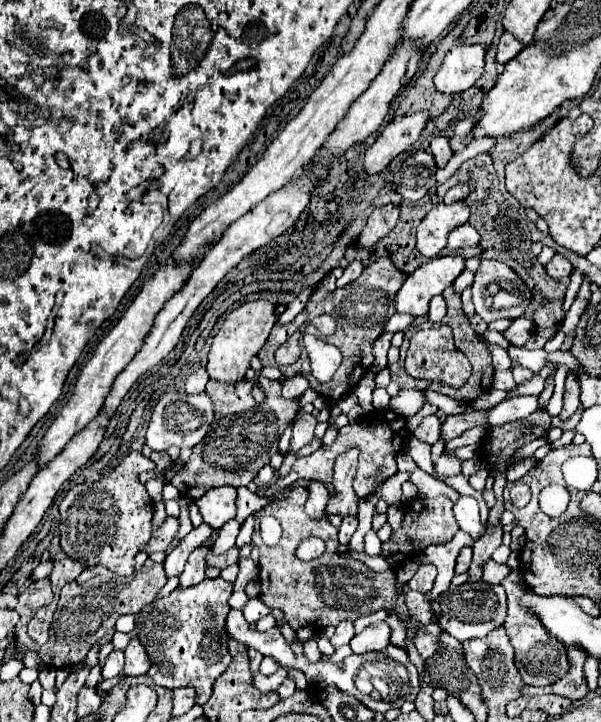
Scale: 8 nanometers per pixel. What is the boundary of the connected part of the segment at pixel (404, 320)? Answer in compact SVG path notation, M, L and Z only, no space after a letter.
M394 313L386 327L384 327L384 333L398 333L398 331L406 331L410 325L412 325L414 317L412 315L404 315L404 313Z

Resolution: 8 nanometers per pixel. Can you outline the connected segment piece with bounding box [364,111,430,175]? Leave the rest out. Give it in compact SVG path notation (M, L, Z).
M418 111L390 121L384 127L384 131L378 135L378 139L366 149L366 157L364 157L366 171L370 175L382 171L394 157L410 149L418 141L428 119L430 119L428 111Z

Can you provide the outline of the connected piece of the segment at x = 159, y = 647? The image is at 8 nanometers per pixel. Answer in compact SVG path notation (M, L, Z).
M206 577L192 587L176 587L168 597L152 601L140 611L140 615L136 615L134 631L152 661L148 675L156 685L166 689L194 687L196 705L206 705L214 681L230 665L226 615L230 611L228 599L232 591L234 583L224 581L222 577Z

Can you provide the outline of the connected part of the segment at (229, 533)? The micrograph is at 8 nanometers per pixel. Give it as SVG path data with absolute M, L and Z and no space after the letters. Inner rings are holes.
M236 519L228 521L228 523L222 527L222 531L220 531L220 535L218 535L218 539L216 539L214 547L212 547L212 553L220 555L222 551L232 549L234 543L236 543L236 535L238 535L238 531L240 531L240 523L238 523Z

